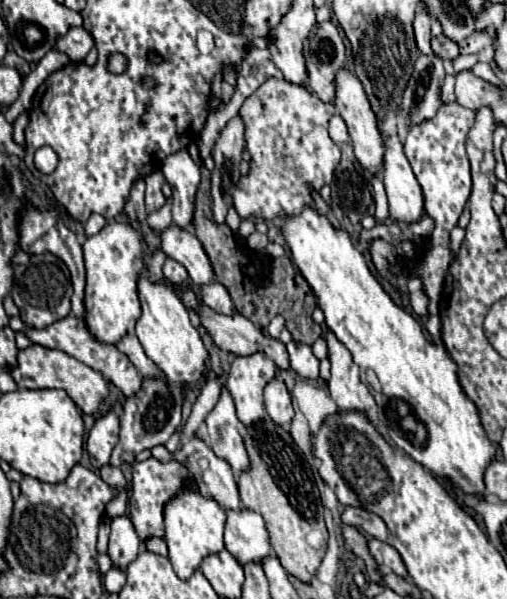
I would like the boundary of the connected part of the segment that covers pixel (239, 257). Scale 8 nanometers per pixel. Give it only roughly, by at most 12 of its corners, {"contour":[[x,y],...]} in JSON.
{"contour":[[201,168],[193,228],[215,280],[257,330],[275,314],[295,342],[323,334],[311,286],[287,256],[251,258],[213,222]]}

